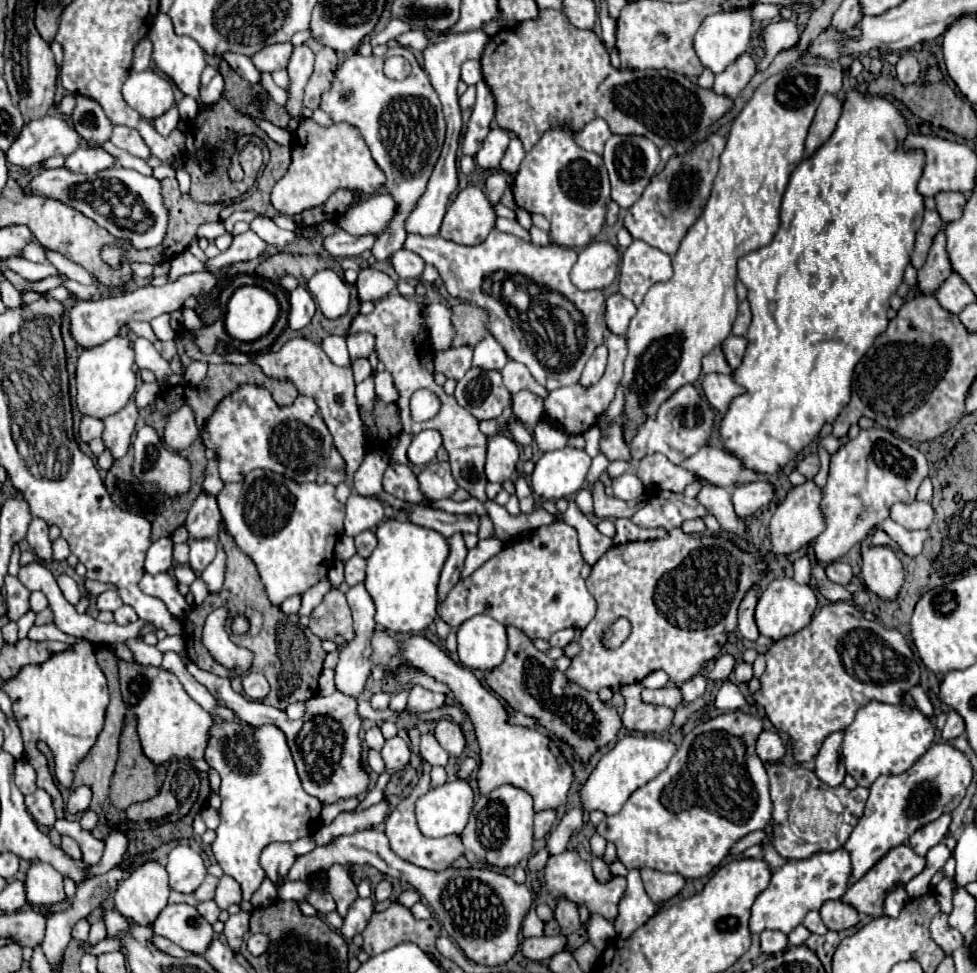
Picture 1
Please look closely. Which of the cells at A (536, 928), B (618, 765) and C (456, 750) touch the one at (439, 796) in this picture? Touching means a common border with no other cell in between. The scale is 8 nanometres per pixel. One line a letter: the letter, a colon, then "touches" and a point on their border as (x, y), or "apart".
A: apart
B: apart
C: apart

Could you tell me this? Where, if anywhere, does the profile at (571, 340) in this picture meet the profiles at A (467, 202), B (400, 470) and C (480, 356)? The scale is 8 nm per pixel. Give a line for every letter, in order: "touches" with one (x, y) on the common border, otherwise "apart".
A: touches (465, 244)
B: apart
C: touches (500, 344)

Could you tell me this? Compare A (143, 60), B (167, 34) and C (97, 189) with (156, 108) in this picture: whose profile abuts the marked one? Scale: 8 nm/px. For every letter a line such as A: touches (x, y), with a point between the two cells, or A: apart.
A: touches (140, 71)
B: touches (163, 75)
C: apart

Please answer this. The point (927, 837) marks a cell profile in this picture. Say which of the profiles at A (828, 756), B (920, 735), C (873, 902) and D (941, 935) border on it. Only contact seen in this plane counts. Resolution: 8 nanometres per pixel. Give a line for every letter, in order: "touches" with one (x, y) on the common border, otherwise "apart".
A: apart
B: apart
C: touches (914, 851)
D: apart

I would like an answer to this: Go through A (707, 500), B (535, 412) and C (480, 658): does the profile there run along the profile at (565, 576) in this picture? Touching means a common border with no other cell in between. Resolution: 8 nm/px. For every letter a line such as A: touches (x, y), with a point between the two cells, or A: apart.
A: apart
B: apart
C: touches (485, 615)

